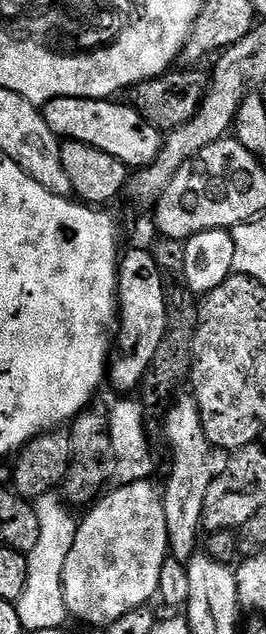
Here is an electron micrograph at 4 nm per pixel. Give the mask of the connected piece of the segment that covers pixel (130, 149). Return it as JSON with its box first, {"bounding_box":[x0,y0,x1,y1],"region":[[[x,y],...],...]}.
{"bounding_box":[41,98,164,170],"region":[[[53,98],[48,104],[42,105],[41,111],[49,130],[59,137],[60,141],[76,140],[85,142],[85,146],[97,146],[97,150],[105,150],[105,154],[113,154],[121,162],[125,162],[128,169],[138,170],[149,166],[157,158],[163,148],[164,133],[153,127],[130,103],[114,104],[114,99],[90,100],[89,98]]]}

